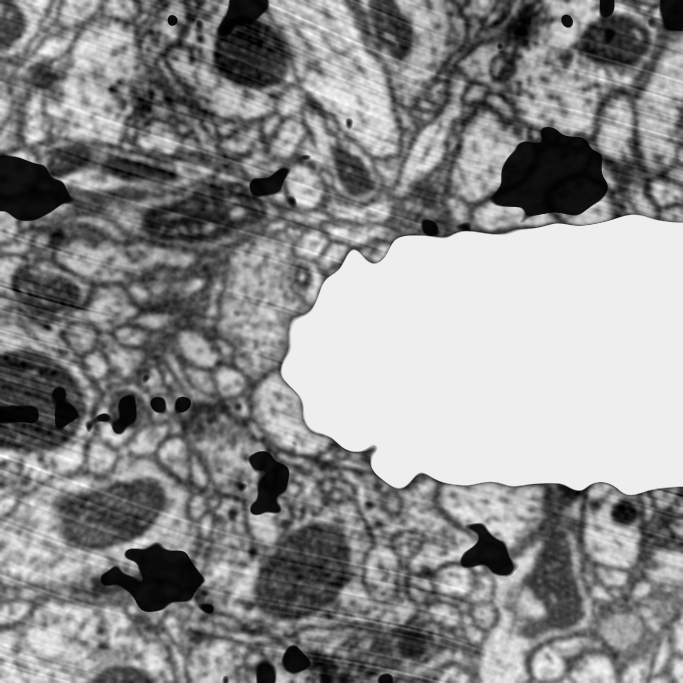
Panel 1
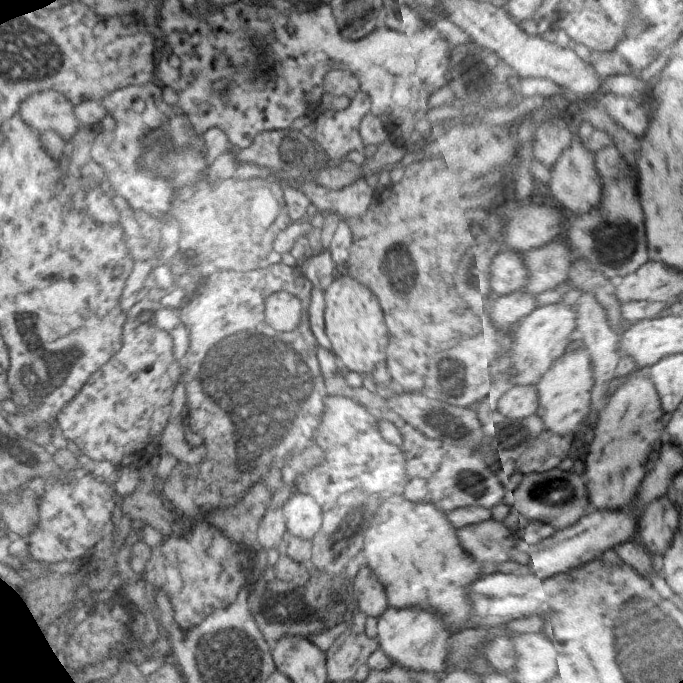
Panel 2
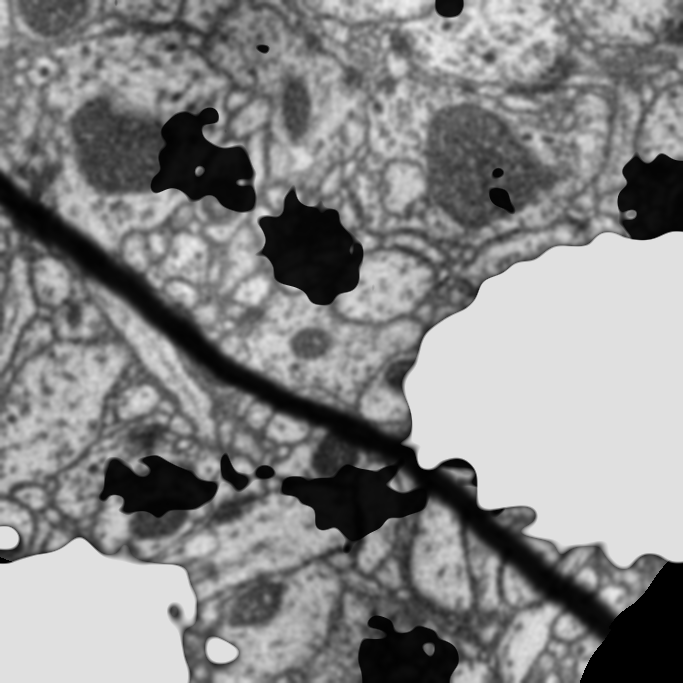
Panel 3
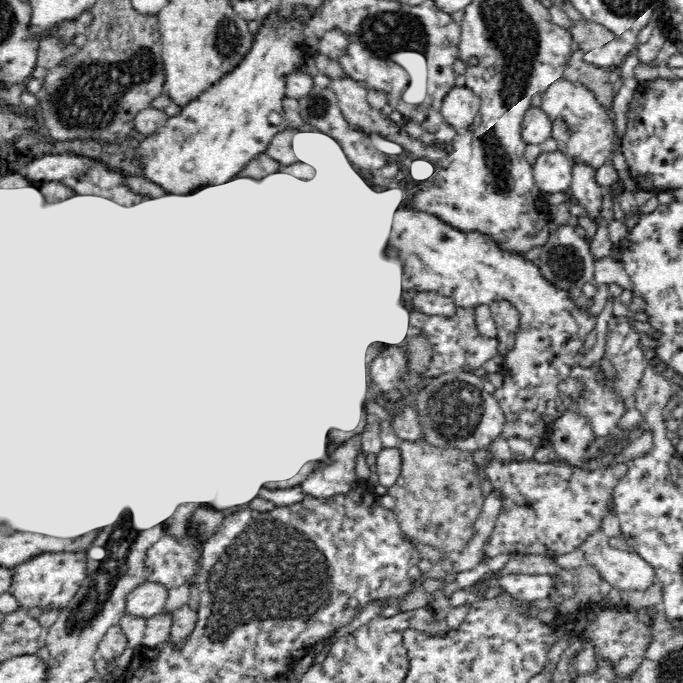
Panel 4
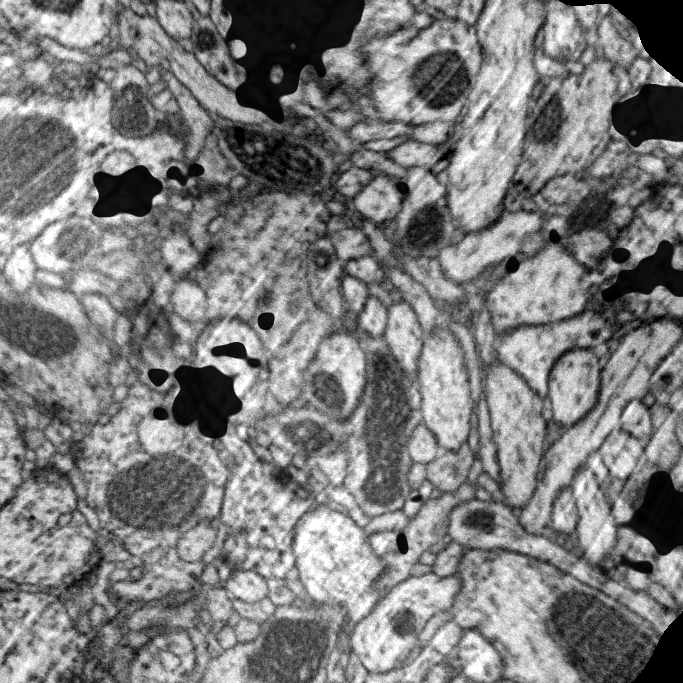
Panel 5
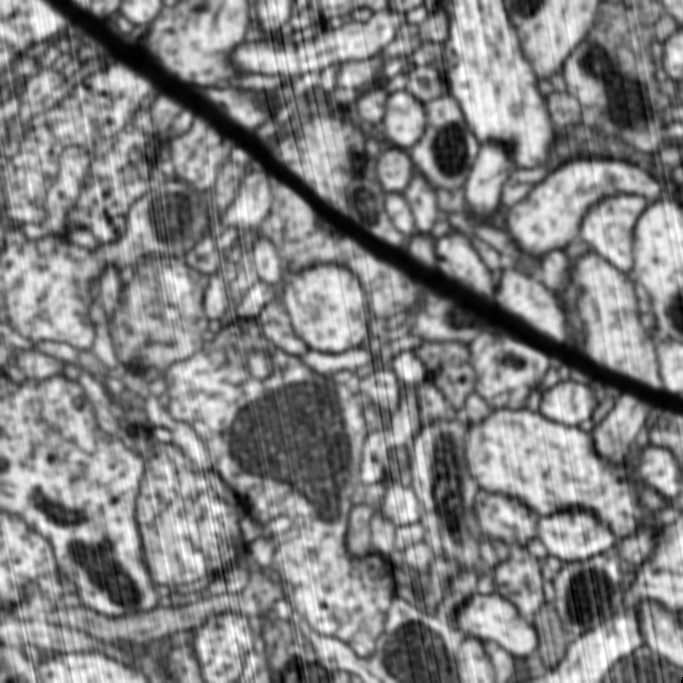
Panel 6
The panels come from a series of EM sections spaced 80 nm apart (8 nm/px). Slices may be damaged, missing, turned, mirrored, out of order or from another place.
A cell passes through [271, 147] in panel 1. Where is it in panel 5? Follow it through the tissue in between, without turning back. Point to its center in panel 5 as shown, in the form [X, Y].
[410, 154]

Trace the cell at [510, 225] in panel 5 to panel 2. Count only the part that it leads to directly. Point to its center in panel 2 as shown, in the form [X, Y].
[650, 283]

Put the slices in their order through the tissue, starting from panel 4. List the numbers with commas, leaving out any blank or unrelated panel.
4, 6, 2, 3, 5, 1

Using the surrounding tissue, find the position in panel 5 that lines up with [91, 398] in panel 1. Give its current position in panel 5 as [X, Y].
[60, 207]

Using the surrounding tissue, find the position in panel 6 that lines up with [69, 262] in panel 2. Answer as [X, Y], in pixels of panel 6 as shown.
[33, 417]

